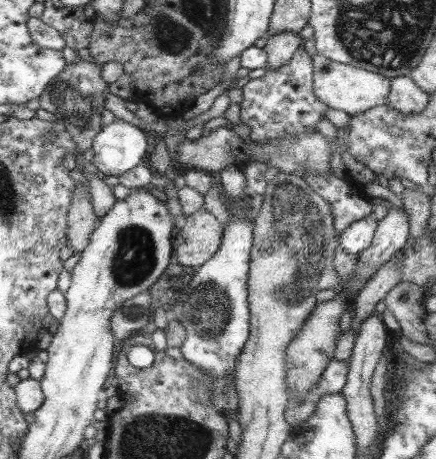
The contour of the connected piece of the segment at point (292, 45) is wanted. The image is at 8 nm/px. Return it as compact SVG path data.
M289 31L267 35L266 43L262 47L266 54L266 65L269 69L283 66L301 45L300 36Z

